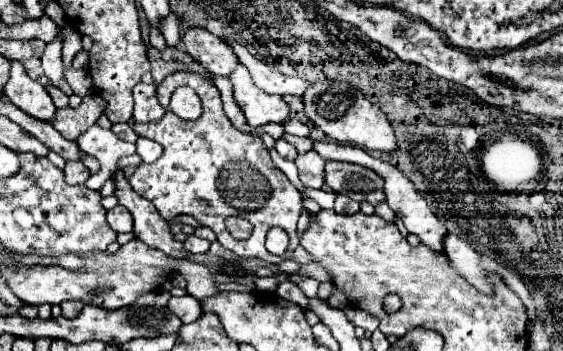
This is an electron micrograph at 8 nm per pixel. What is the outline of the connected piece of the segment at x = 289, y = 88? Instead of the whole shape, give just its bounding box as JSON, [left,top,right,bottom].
[232,43,306,97]

